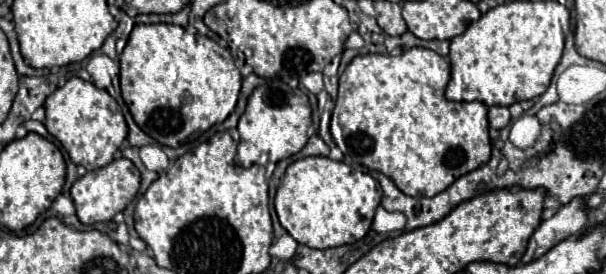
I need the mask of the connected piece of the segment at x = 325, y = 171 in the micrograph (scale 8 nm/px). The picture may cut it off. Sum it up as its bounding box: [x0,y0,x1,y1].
[274,156,382,250]

